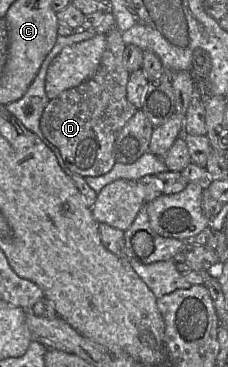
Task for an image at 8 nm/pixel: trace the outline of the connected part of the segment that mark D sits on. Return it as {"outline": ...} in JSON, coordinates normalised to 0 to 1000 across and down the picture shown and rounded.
{"outline":[[[504,71],[465,95],[465,131],[421,199],[338,237],[224,270],[175,322],[193,371],[246,398],[316,471],[399,482],[474,471],[504,436],[504,381],[596,294],[557,270],[570,199],[544,174],[535,87]]]}

